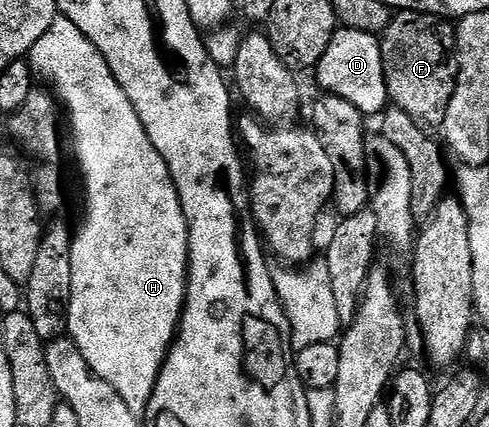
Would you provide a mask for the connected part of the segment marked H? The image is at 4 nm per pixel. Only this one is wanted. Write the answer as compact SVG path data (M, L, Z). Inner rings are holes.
M58 17L56 21L51 25L51 29L47 29L47 33L43 33L43 37L39 37L39 41L33 47L31 52L32 64L36 67L41 75L50 83L48 86L55 92L56 98L59 100L60 106L67 112L67 127L73 130L73 151L77 154L77 163L81 166L81 175L85 178L85 224L81 227L81 232L78 233L77 239L75 235L75 242L71 247L71 262L73 265L73 297L71 300L71 306L73 306L73 316L68 316L67 319L67 331L73 334L72 340L75 342L76 350L80 351L85 358L85 362L88 363L89 367L96 372L100 379L105 379L116 391L121 394L123 401L130 405L138 405L137 403L145 403L154 398L157 381L161 377L162 368L165 366L166 360L169 358L171 348L174 346L175 340L179 335L179 328L183 322L183 312L187 302L187 284L191 279L191 224L189 217L185 209L185 204L181 201L181 192L177 190L177 185L173 177L172 171L169 170L169 164L165 162L165 158L162 157L160 151L157 150L157 146L153 144L152 139L149 138L149 132L145 130L145 123L141 119L141 115L137 112L137 109L133 102L129 99L129 95L123 88L121 88L121 82L118 81L116 76L113 75L113 68L110 67L108 59L98 51L97 47L90 39L81 32L81 26L77 24L72 18L65 19L65 17Z

